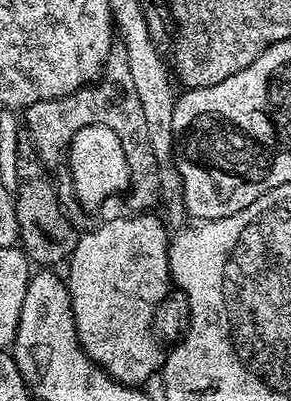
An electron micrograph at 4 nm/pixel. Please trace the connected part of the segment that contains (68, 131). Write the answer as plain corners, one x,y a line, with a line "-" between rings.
122,44
112,45
109,65
104,69
98,82
85,86
77,92
67,93
63,97
53,100
41,100
27,106
23,112
25,134
28,139
35,132
35,122
39,122
39,142
29,140
32,147
55,143
56,149
66,149
70,142
82,128
101,124
112,128
121,140
125,158
129,163
132,187
136,191
128,200
130,213
148,213
159,206
162,194
160,192
160,176
157,174
157,160
149,140
148,127
144,118
144,111
138,97
137,88
133,88
133,76
129,72
129,60
125,56

